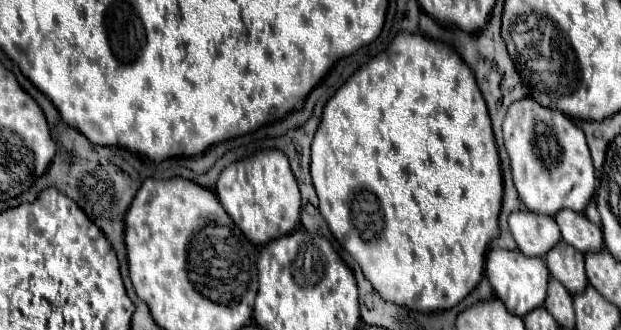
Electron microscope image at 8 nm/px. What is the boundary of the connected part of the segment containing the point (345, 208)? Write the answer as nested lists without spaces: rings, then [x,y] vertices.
[[[401,33],[393,39],[393,43],[387,50],[360,67],[357,73],[327,101],[323,109],[321,125],[311,143],[311,177],[317,189],[319,209],[331,233],[341,243],[341,247],[361,265],[373,289],[387,301],[401,305],[405,309],[435,313],[435,311],[445,311],[455,307],[479,285],[485,269],[485,253],[489,251],[493,237],[499,233],[497,219],[499,219],[501,199],[503,199],[503,177],[501,177],[501,161],[491,131],[491,119],[487,113],[485,99],[477,87],[471,69],[461,61],[455,49],[437,43],[425,35]]]

